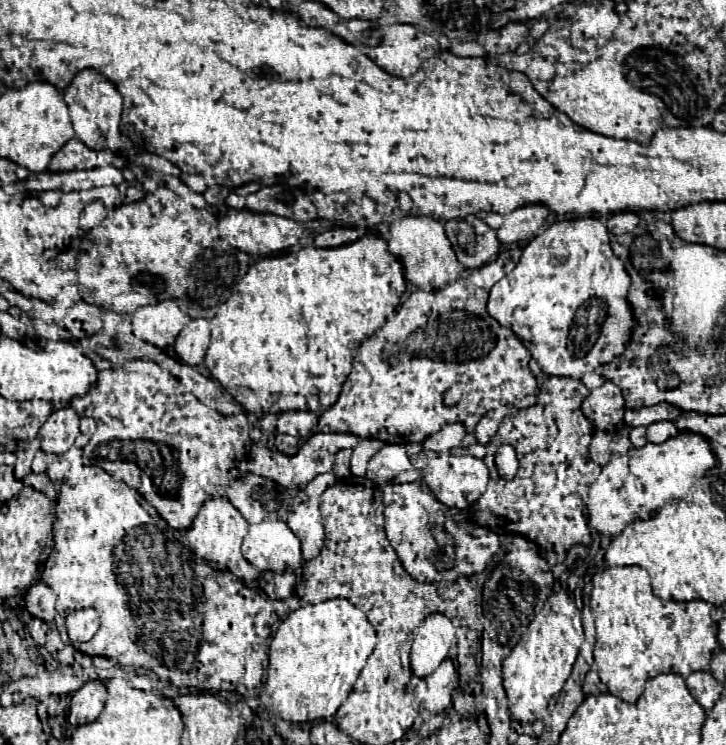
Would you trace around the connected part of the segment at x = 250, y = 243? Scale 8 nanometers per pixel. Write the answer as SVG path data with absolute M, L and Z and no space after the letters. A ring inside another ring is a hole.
M251 210L229 212L219 220L219 236L233 248L249 254L253 258L275 256L296 245L303 236L303 226L277 214L257 214Z

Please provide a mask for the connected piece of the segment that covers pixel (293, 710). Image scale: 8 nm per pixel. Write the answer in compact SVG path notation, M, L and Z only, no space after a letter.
M329 598L317 604L305 604L293 610L291 614L280 619L277 630L272 635L269 644L269 670L267 670L267 681L264 689L257 698L246 698L250 707L257 704L256 709L266 711L267 706L275 714L288 722L316 722L331 716L349 696L353 690L369 654L373 652L377 644L375 628L369 624L365 614L349 604L343 598Z

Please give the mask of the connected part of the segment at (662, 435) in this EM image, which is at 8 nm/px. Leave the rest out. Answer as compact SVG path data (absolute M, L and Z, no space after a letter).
M653 422L645 428L645 440L647 442L663 442L665 438L677 434L677 428L671 422Z

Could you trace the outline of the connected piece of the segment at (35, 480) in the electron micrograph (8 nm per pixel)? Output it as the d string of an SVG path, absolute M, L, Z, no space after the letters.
M29 472L23 476L23 484L25 486L31 486L33 490L39 490L41 494L45 494L49 500L55 500L57 498L57 491L55 489L54 482L51 481L45 472Z

